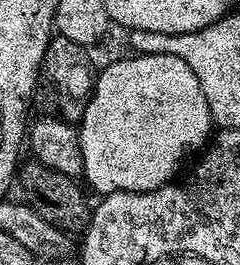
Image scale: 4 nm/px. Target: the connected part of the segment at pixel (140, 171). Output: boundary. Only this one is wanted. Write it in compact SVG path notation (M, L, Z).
M140 53L139 55L129 56L122 58L121 61L110 62L101 73L99 70L95 74L92 97L88 101L88 106L83 117L78 122L80 154L82 155L82 163L84 164L82 177L86 185L86 180L88 180L89 186L87 185L87 188L93 194L96 192L96 195L103 195L105 193L149 193L155 189L162 188L177 176L175 173L183 167L184 160L191 153L197 152L196 154L199 154L209 144L210 138L214 133L212 112L206 103L206 95L202 95L202 87L198 83L198 75L194 75L194 71L190 71L190 66L182 63L182 59L178 59L178 55L170 55L169 53Z

